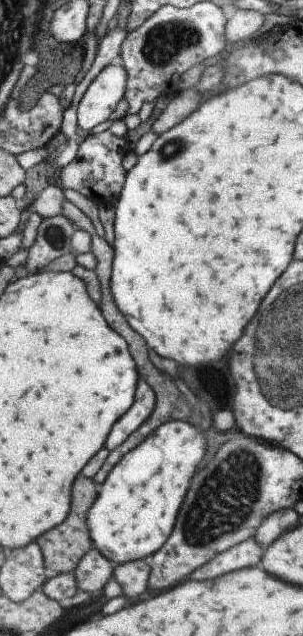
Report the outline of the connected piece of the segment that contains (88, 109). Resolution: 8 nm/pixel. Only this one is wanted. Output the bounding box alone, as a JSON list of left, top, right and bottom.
[77,61,129,131]

